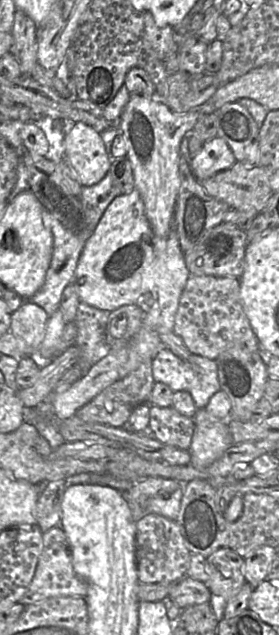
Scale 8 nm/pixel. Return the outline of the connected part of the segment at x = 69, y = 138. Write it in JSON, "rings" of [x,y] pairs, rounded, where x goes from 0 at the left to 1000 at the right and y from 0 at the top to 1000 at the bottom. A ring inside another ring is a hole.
{"rings":[[[229,192],[229,250],[294,293],[348,290],[391,271],[401,257],[362,211],[297,192]]]}

